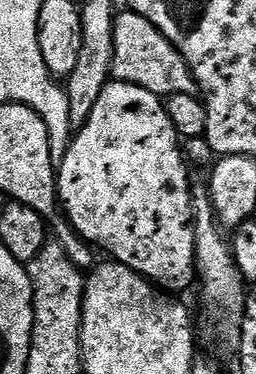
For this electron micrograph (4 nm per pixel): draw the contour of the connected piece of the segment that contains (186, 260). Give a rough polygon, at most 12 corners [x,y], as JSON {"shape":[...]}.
{"shape":[[106,83],[55,171],[86,244],[194,286],[191,171],[162,96]]}

